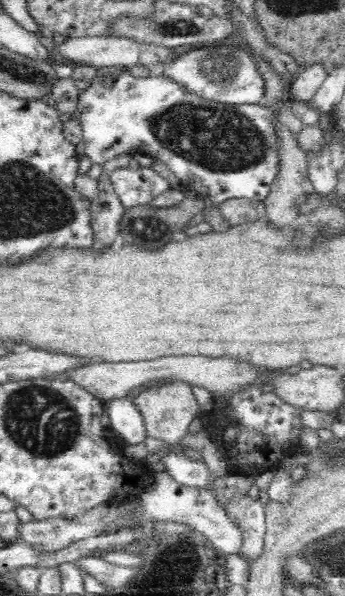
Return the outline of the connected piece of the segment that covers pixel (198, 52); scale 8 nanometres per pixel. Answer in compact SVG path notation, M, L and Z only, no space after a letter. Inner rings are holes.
M226 45L193 47L187 53L180 55L174 63L164 65L163 73L185 85L190 92L209 100L234 105L264 102L265 78L258 71L256 61L249 50Z

